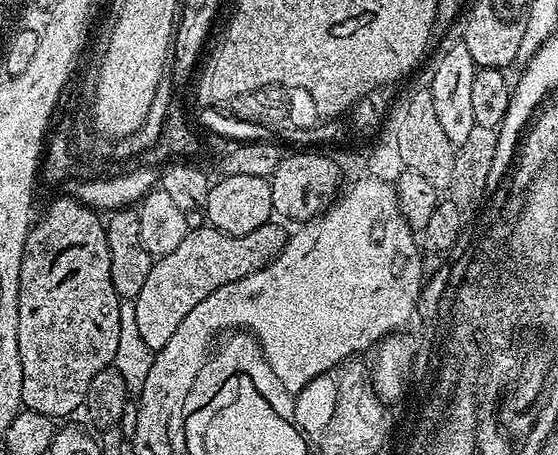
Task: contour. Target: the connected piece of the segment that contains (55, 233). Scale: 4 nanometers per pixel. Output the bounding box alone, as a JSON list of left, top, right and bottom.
[18,196,121,420]

